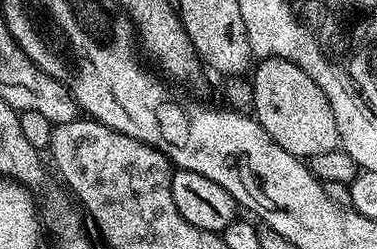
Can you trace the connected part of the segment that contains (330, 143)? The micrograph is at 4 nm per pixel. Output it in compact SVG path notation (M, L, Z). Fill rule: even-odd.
M267 57L258 65L261 66L251 73L255 91L251 113L263 131L267 131L283 151L302 159L338 148L341 136L335 123L335 111L331 111L331 103L319 83L315 83L307 71L282 57Z

